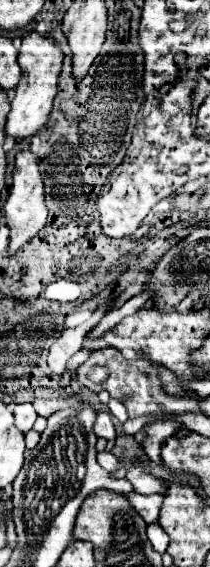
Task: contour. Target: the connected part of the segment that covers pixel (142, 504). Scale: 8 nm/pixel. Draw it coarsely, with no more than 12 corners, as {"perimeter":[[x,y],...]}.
{"perimeter":[[126,494],[128,502],[148,522],[158,522],[164,496]]}

